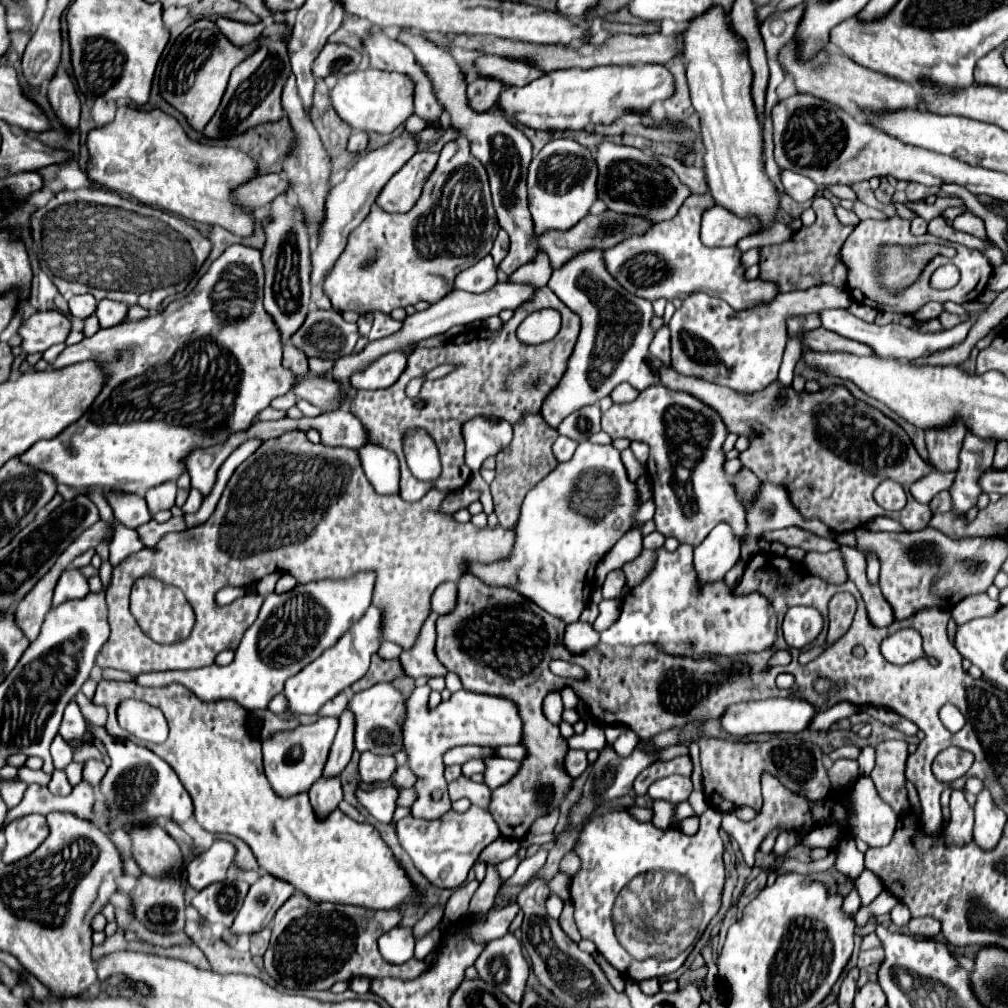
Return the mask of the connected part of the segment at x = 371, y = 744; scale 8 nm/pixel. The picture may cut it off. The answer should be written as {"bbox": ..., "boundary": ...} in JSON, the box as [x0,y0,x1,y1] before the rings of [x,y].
{"bbox":[349,682,405,754],"boundary":[[[379,682],[349,700],[349,708],[355,712],[355,748],[359,752],[373,752],[373,754],[395,754],[403,750],[403,736],[401,724],[405,720],[405,696],[391,684]]]}

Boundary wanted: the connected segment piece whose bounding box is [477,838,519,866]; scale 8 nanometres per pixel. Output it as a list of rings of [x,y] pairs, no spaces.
[[[501,838],[501,840],[495,840],[495,844],[487,846],[481,856],[477,858],[477,862],[483,862],[483,864],[493,864],[493,862],[503,862],[507,858],[511,858],[515,852],[519,850],[519,842],[513,842],[513,840],[507,840],[507,838]]]

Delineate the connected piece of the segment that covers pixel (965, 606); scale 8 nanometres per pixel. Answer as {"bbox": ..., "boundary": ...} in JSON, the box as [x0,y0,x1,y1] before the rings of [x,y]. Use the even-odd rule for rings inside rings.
{"bbox":[951,594,999,624],"boundary":[[[975,594],[975,596],[967,596],[959,604],[955,604],[955,608],[951,610],[951,616],[955,618],[957,624],[965,624],[965,622],[981,618],[981,616],[991,616],[997,612],[997,608],[999,608],[997,600],[991,600],[987,594]]]}

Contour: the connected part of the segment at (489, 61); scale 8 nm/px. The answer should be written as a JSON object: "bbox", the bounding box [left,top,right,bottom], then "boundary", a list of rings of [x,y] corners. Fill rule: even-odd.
{"bbox":[473,56,543,88],"boundary":[[[479,56],[473,64],[477,76],[499,80],[503,88],[525,86],[539,78],[539,74],[543,74],[535,72],[535,68],[527,68],[527,64],[515,64],[515,60],[501,60],[501,56]]]}

